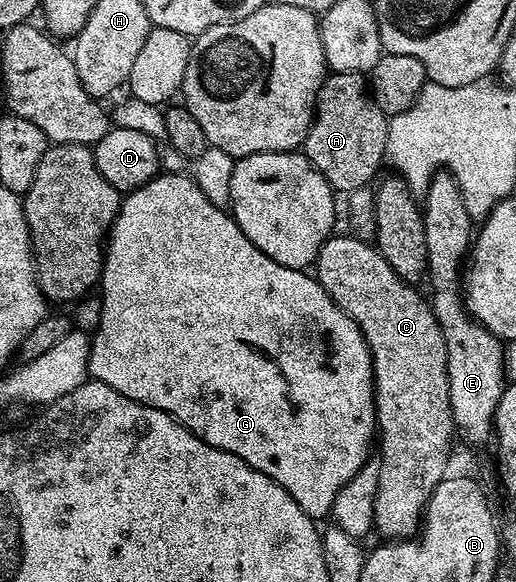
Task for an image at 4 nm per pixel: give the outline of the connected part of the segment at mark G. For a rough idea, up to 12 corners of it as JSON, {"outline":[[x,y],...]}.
{"outline":[[190,174],[122,196],[90,378],[319,521],[361,329]]}

